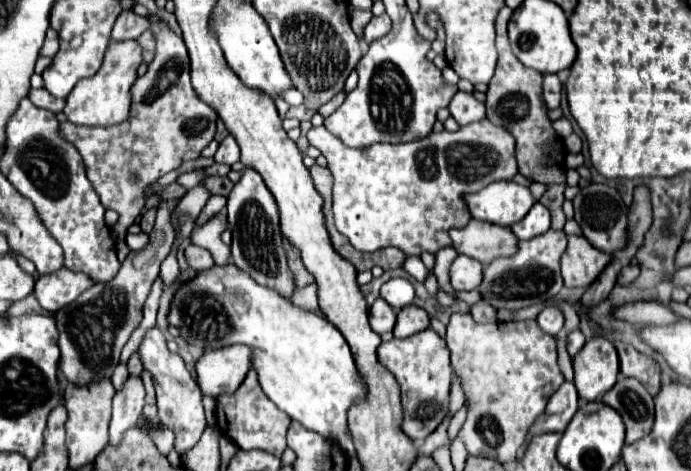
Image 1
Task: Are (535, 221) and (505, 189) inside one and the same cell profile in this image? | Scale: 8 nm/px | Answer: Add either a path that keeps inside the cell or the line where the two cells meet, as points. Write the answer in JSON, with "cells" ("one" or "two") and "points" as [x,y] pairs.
{"cells":"two","points":[[510,227],[512,224],[523,220],[537,202]]}

